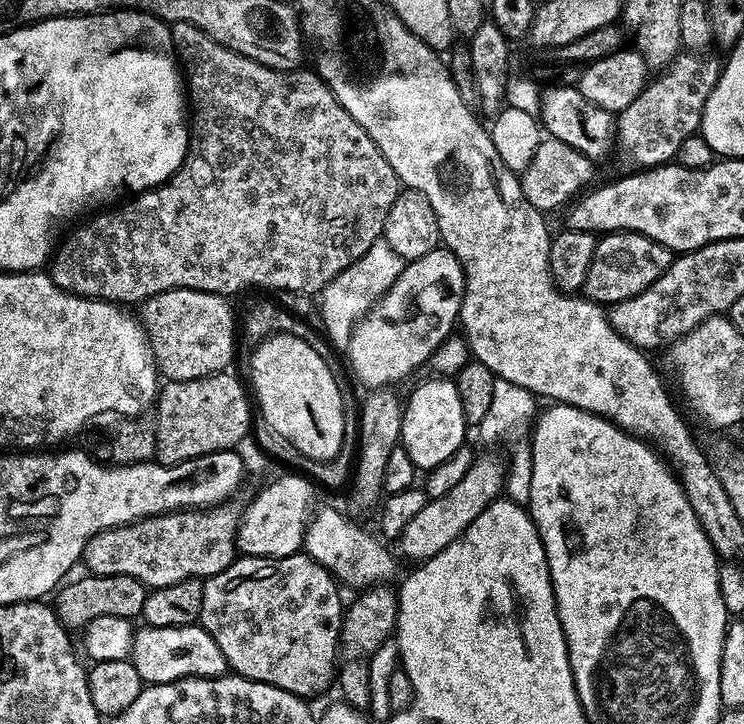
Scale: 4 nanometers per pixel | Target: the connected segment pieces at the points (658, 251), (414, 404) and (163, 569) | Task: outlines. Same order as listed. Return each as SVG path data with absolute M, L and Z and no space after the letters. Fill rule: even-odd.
M614 232L605 235L597 243L594 262L590 262L590 274L586 277L586 286L583 295L596 304L611 306L621 304L630 298L638 298L666 270L670 270L674 254L658 242L646 238L637 232Z
M431 378L412 397L407 397L404 409L403 448L414 458L417 469L431 470L442 466L458 449L465 447L464 440L470 425L462 414L462 398L458 398L458 386L452 378Z
M221 506L171 512L169 516L155 516L137 524L111 528L88 542L82 564L93 576L136 578L149 590L174 586L187 580L209 580L236 563L241 519L241 513L236 513L232 506Z

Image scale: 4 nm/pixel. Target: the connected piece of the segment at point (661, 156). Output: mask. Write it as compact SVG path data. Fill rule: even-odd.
M681 54L677 56L673 64L668 65L657 75L660 76L657 80L655 77L649 83L643 94L634 102L634 106L619 113L616 122L619 151L621 148L637 164L635 167L640 170L661 168L664 164L673 163L678 150L682 150L686 138L697 135L703 129L706 102L710 102L710 94L714 94L714 90L718 86L721 71L721 61L716 61L712 54Z

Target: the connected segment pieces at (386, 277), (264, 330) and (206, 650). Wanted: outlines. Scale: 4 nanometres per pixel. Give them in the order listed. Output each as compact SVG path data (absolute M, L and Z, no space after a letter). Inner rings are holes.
M385 242L378 243L368 251L350 270L346 270L330 286L326 286L320 300L320 316L324 319L323 331L327 339L337 349L346 350L352 341L352 333L356 325L376 307L376 303L391 290L394 282L402 278L406 262L390 248Z
M260 300L252 303L246 312L245 318L243 315L240 328L240 346L243 351L244 349L246 349L246 352L255 351L272 336L286 335L298 337L302 338L312 349L317 351L317 353L321 355L323 361L330 367L330 372L334 375L334 380L338 383L339 393L342 394L343 398L344 438L342 450L339 451L338 457L332 461L323 461L317 465L318 478L316 477L316 480L320 486L322 484L332 490L338 490L342 487L342 490L351 479L360 447L360 400L359 397L357 396L356 398L352 392L352 386L350 384L352 380L345 363L343 366L336 358L335 354L337 355L337 353L333 350L331 343L323 336L323 333L318 328L316 330L306 321L296 318L282 307L272 302Z
M141 627L136 633L134 650L130 657L132 664L142 674L145 685L173 684L179 680L217 680L229 671L226 654L218 650L218 642L206 634L206 630L191 628Z

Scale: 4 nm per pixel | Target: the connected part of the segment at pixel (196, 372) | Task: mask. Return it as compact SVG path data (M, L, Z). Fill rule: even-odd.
M170 290L139 305L138 319L148 333L157 369L165 381L194 382L229 371L238 353L238 314L226 296L198 290Z

